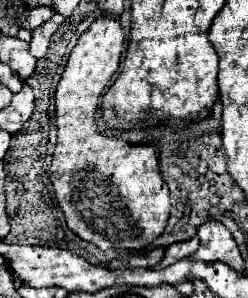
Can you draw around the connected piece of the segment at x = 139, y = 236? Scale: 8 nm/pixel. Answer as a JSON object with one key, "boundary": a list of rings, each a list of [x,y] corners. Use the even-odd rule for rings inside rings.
{"boundary":[[[99,17],[93,25],[79,37],[73,47],[65,69],[61,73],[59,85],[55,89],[55,127],[57,127],[57,143],[53,151],[53,161],[49,167],[49,181],[53,185],[59,207],[63,209],[67,227],[81,237],[97,245],[99,249],[145,249],[151,245],[163,231],[169,219],[169,189],[159,173],[159,157],[155,145],[127,145],[125,141],[105,137],[95,131],[95,119],[99,101],[109,87],[113,73],[119,67],[123,51],[123,29],[117,19]]]}

